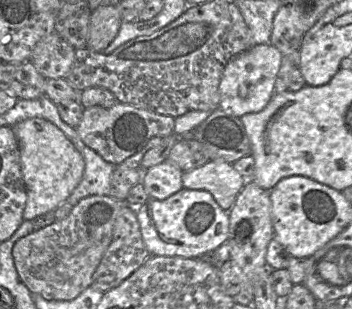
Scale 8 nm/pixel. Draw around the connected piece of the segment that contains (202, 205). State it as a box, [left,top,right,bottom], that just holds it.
[135,188,229,258]

